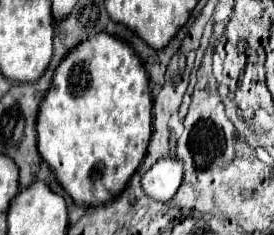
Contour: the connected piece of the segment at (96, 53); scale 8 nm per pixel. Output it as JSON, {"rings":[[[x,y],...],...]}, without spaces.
{"rings":[[[98,34],[62,60],[38,120],[38,152],[78,206],[114,200],[138,170],[152,132],[152,96],[136,52],[112,34]]]}

